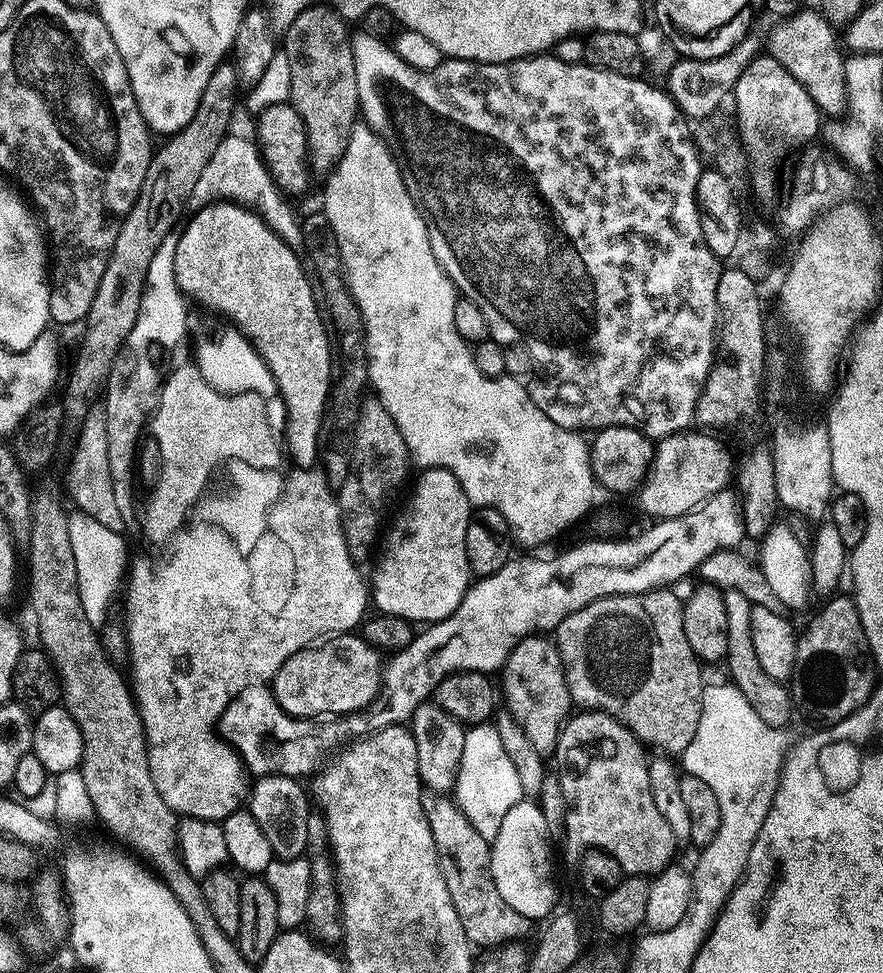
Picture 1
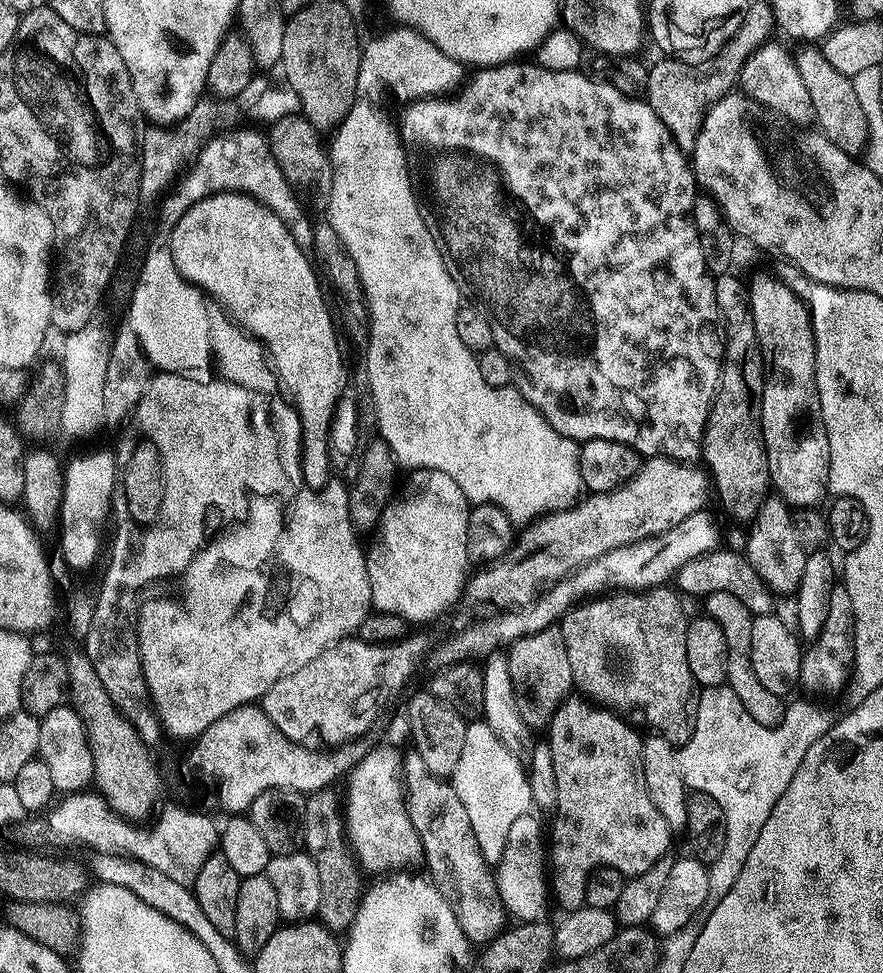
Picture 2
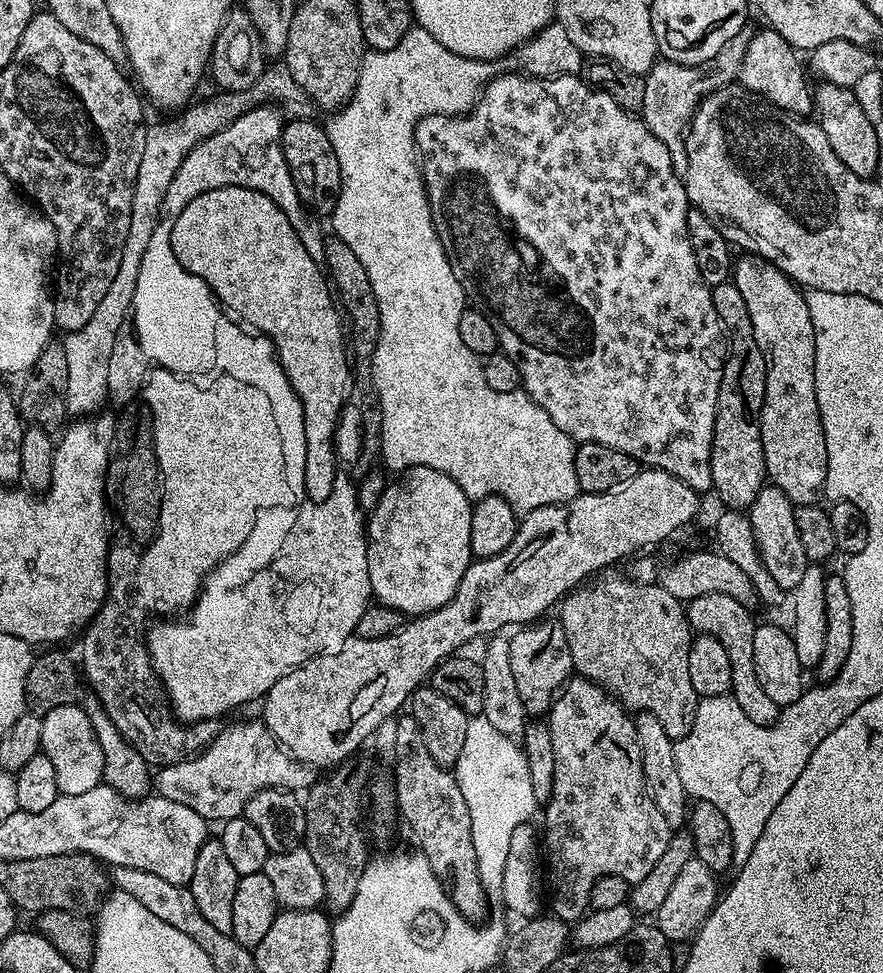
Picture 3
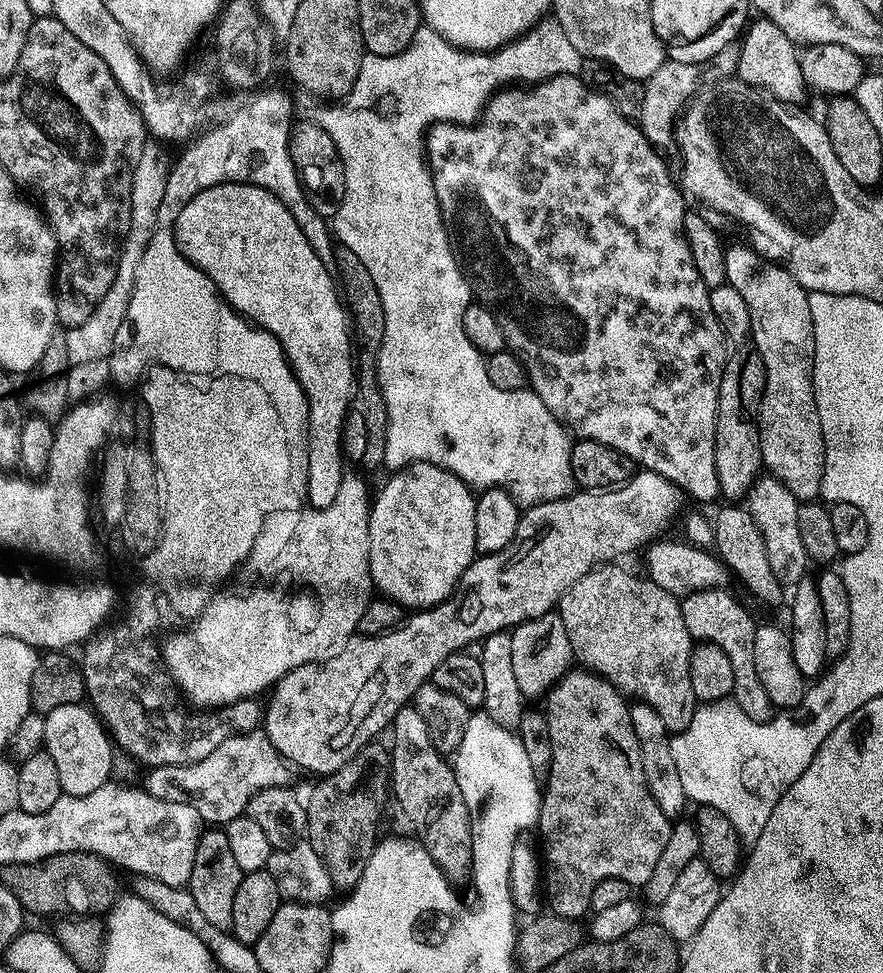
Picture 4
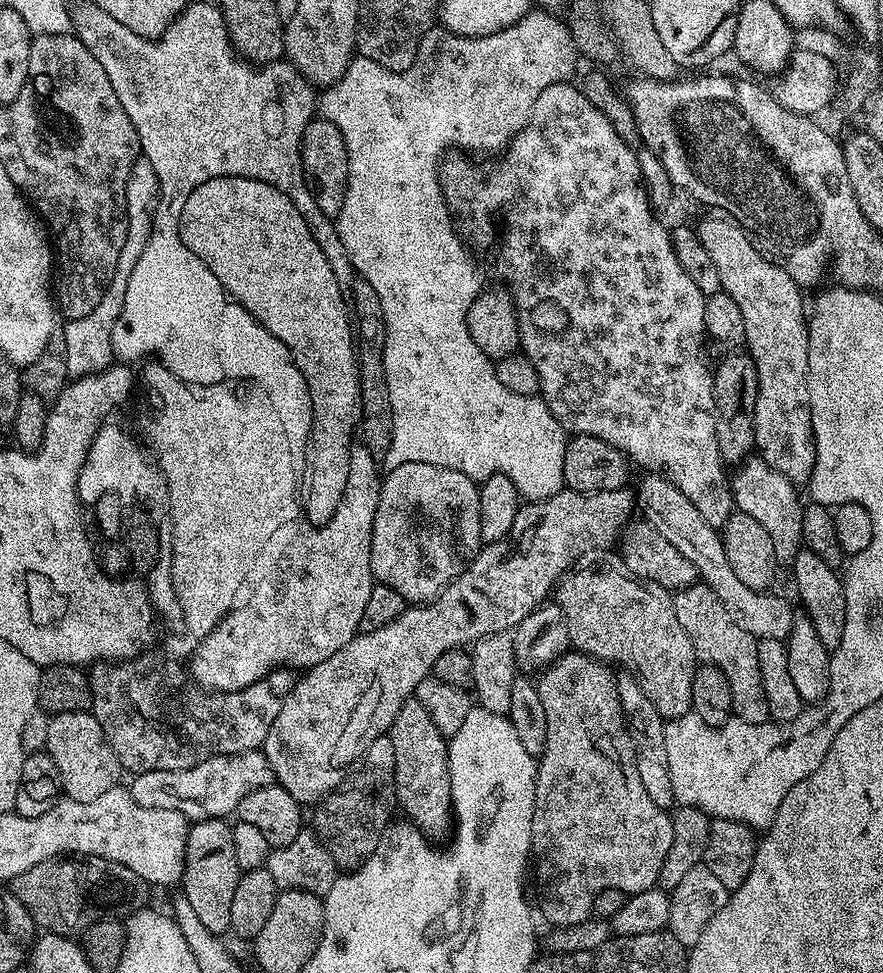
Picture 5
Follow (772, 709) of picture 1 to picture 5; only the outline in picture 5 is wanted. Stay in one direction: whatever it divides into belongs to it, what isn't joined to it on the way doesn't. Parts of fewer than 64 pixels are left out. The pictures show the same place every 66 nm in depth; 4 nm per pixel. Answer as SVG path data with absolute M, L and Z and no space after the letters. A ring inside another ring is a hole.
M703 582L677 591L672 601L674 614L678 614L678 622L682 625L682 630L686 630L686 638L690 638L694 646L697 661L712 664L722 670L722 674L726 674L726 682L730 682L730 698L735 719L751 724L769 723L766 690L762 686L762 670L758 670L756 637L733 622L722 602L718 602L714 590L710 590Z

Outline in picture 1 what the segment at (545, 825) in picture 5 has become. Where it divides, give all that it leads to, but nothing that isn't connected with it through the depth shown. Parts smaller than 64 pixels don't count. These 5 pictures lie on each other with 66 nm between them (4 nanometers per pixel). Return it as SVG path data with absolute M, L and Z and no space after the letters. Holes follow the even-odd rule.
M580 710L569 715L560 729L556 743L554 772L561 782L562 797L565 799L565 816L562 825L564 840L575 854L585 850L605 852L615 858L622 870L629 876L655 877L657 872L664 871L673 863L672 855L678 848L670 826L654 806L650 795L650 774L648 773L649 753L645 745L625 724L619 724L614 717L604 712Z

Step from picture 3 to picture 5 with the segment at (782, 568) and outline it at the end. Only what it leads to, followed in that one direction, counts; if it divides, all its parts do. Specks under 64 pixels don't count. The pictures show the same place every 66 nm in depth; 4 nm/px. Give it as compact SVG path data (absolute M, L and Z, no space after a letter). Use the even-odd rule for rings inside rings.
M753 454L731 473L732 498L739 511L750 514L770 534L775 559L784 566L802 551L802 514L804 504L797 485L791 484L778 470L774 470L759 454Z

